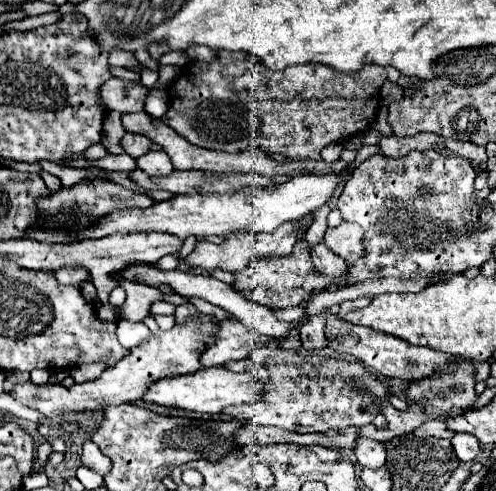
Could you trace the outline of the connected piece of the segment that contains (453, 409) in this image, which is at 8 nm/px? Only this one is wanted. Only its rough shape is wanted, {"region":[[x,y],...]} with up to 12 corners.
{"region":[[475,367],[409,383],[427,419],[475,407]]}

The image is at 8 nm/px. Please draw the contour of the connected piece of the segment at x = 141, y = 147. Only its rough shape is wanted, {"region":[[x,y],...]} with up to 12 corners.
{"region":[[125,133],[121,147],[137,159],[145,155],[151,141],[143,135]]}

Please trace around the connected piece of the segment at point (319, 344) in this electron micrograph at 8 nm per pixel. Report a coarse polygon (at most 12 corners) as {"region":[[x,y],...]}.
{"region":[[325,313],[301,327],[301,345],[307,351],[327,347]]}

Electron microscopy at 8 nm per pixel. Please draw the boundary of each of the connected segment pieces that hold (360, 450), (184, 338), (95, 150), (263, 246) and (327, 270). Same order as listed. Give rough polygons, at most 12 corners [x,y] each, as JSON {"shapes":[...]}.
{"shapes":[[[359,437],[353,453],[363,467],[385,465],[385,447]],[[195,315],[151,333],[97,379],[15,385],[55,421],[143,397],[153,381],[195,373],[217,321]],[[101,143],[91,145],[83,155],[71,155],[65,161],[71,163],[73,159],[87,157],[99,159],[109,155]],[[281,223],[271,233],[241,233],[221,245],[199,241],[203,269],[241,271],[257,255],[287,255],[307,223]],[[311,247],[315,269],[337,287],[347,285],[347,263],[325,247]]]}

